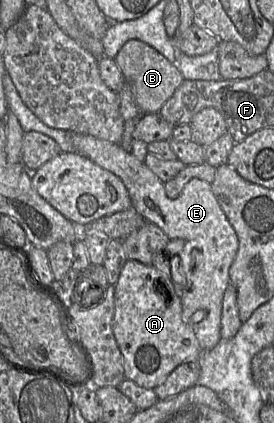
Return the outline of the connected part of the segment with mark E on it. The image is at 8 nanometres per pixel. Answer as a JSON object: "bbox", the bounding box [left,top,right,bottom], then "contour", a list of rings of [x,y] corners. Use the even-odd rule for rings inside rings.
{"bbox":[71,132,238,352],"contour":[[[71,132],[74,151],[118,176],[125,185],[132,208],[147,222],[157,225],[169,239],[182,239],[185,246],[179,256],[186,276],[184,295],[180,298],[184,321],[193,329],[202,352],[213,349],[221,340],[222,302],[230,285],[229,270],[238,248],[238,236],[220,207],[212,183],[190,180],[176,199],[166,195],[164,183],[120,144],[91,135]]]}

